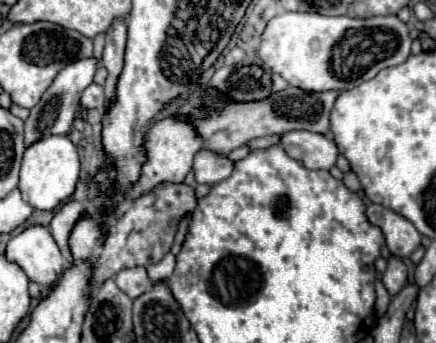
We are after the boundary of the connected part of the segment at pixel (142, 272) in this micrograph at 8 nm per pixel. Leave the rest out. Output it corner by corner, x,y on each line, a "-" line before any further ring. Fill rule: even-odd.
133,267
133,269
119,271
119,273
115,275
115,283
117,283
117,287
119,287
123,293
127,293
131,299
143,295
143,293
149,291
149,287
153,285
153,281
149,279
145,267

